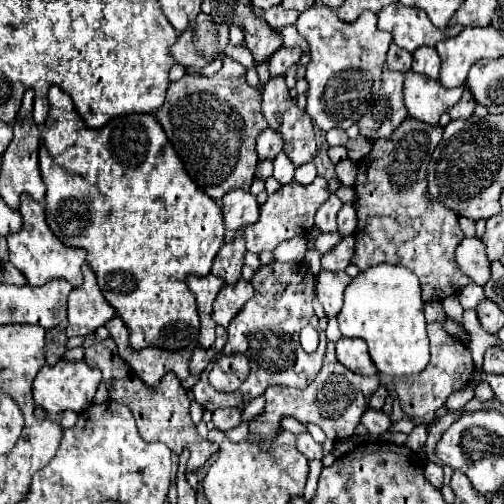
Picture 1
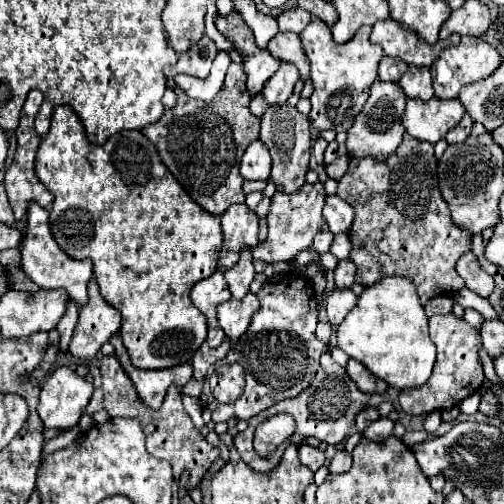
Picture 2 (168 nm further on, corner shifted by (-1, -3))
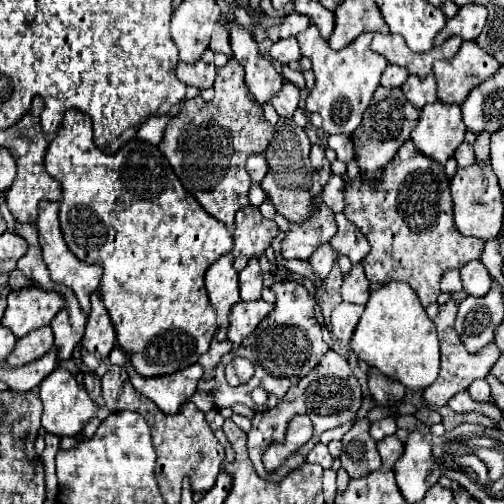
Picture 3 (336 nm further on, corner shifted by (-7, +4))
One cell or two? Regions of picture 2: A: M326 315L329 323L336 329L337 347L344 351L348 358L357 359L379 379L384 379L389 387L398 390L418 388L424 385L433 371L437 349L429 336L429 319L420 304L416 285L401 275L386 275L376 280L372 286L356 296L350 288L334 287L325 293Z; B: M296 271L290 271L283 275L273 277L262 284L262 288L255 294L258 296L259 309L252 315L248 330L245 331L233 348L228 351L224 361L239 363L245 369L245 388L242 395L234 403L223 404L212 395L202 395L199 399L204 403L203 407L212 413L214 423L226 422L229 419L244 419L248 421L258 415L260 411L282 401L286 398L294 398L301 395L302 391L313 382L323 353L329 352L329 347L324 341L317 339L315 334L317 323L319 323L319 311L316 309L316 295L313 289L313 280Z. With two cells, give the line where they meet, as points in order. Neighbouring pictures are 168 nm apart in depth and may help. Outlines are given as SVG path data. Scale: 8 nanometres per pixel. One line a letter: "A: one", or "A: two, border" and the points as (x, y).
A: two, border (357, 297), (354, 305), (335, 326)
B: one

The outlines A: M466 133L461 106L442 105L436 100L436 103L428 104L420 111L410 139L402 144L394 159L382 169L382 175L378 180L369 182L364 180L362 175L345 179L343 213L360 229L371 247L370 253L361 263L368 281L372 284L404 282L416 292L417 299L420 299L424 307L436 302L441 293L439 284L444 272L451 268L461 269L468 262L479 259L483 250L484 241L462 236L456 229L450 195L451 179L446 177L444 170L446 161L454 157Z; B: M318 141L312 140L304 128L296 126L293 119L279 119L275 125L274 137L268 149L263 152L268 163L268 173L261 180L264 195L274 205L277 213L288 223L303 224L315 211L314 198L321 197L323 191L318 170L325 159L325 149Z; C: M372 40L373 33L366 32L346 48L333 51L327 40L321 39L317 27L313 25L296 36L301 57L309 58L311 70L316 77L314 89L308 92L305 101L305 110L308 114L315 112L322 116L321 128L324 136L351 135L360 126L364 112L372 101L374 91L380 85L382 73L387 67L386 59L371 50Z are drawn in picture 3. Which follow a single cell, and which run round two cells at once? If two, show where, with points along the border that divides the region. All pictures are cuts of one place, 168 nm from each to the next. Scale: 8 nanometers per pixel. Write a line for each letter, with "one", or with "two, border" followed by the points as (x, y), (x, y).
A: two, border (410, 138), (410, 141), (426, 158), (437, 162), (443, 167)
B: two, border (312, 141), (308, 157), (316, 171)
C: one

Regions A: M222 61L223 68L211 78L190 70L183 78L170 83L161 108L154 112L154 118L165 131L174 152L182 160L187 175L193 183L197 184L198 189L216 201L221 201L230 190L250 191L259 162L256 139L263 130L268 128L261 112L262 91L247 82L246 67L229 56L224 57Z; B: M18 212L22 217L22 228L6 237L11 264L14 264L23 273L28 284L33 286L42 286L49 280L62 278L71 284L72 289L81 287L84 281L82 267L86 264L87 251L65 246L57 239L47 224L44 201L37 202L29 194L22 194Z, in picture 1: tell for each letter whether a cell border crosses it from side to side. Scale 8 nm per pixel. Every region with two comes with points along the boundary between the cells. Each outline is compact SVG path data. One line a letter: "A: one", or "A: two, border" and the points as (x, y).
A: one
B: one

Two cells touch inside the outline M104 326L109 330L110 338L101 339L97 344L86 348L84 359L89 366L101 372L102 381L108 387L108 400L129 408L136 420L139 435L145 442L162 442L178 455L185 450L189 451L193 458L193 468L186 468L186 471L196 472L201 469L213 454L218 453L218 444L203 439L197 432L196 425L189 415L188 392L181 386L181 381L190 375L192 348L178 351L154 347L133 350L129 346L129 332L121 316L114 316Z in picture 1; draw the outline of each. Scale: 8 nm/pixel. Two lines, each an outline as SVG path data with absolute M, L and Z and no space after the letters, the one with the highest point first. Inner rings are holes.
M114 316L104 326L109 330L110 338L115 340L119 356L147 386L156 387L169 372L173 372L179 381L185 380L190 375L192 348L178 351L166 351L154 347L133 350L129 346L129 332L121 316Z
M113 338L100 340L97 344L89 346L85 349L84 359L89 366L99 370L102 374L102 381L108 387L109 399L112 402L124 404L132 412L139 435L147 443L162 442L175 454L182 454L185 450L191 452L193 458L193 468L186 468L188 472L196 472L201 469L207 460L218 453L218 444L203 439L196 430L190 411L190 401L188 392L175 376L173 372L169 372L163 376L161 382L156 387L149 387L135 374L119 356L118 346Z

